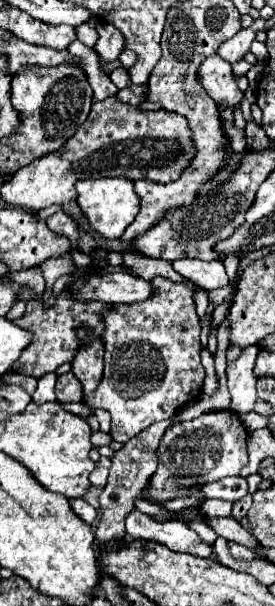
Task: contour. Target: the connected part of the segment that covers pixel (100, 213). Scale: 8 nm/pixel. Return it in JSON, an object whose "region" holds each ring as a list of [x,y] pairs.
{"region":[[[86,178],[80,180],[76,188],[78,188],[78,204],[86,214],[90,226],[108,240],[120,238],[140,212],[140,196],[134,190],[134,182],[128,178],[96,178],[96,180]]]}

